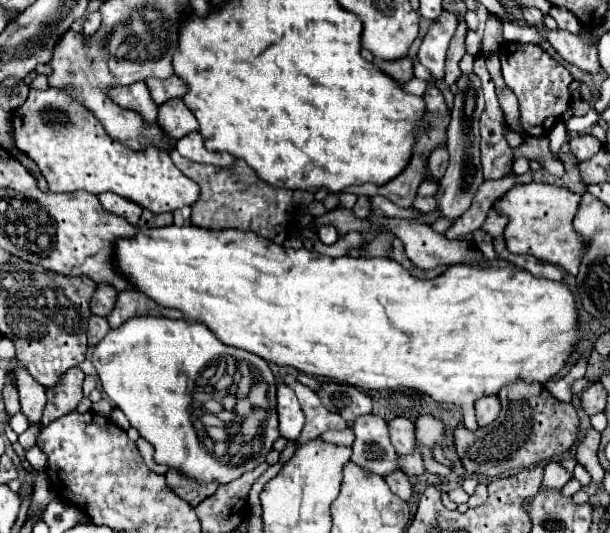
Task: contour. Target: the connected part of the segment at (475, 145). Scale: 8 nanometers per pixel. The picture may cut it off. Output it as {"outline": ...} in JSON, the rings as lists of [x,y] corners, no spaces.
{"outline":[[[463,74],[457,82],[459,92],[455,94],[455,106],[451,112],[451,124],[447,128],[447,148],[449,148],[449,168],[445,176],[439,182],[437,194],[429,198],[417,198],[413,206],[421,212],[441,212],[447,220],[455,220],[461,214],[465,214],[477,194],[477,188],[483,182],[483,166],[481,166],[481,154],[479,154],[479,116],[485,108],[483,102],[483,90],[481,90],[481,80],[475,74]]]}

